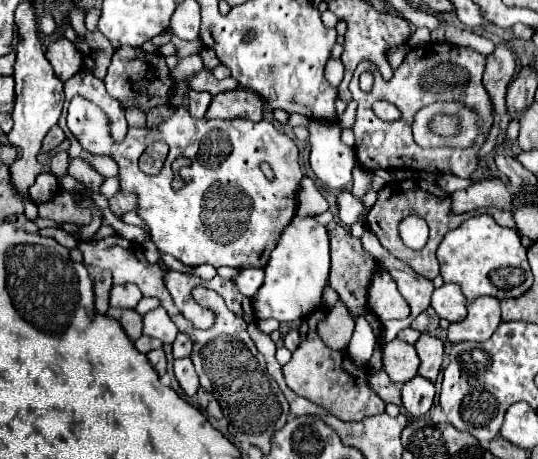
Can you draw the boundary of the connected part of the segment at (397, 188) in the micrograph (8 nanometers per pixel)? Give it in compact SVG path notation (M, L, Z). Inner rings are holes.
M408 178L408 180L400 180L400 182L390 182L390 184L386 184L386 186L380 190L378 200L376 200L376 204L370 208L366 222L368 222L368 228L378 236L380 244L382 244L390 254L394 254L398 260L406 262L414 272L418 272L418 274L422 274L424 278L432 280L432 278L438 276L436 248L438 248L438 244L442 242L444 234L446 234L448 230L458 228L458 226L460 226L464 220L468 220L470 216L480 216L480 214L490 214L500 226L516 228L514 214L512 214L512 212L504 212L504 210L496 210L496 208L480 208L480 210L472 210L470 214L466 212L466 214L454 214L454 216L452 216L452 212L450 212L450 194L446 194L438 184L426 182L424 178L420 178L420 180ZM408 214L422 216L422 218L428 222L428 226L430 226L428 244L426 244L422 250L418 250L418 252L406 248L406 246L402 244L402 240L398 238L398 220L402 220L402 218L408 216Z

